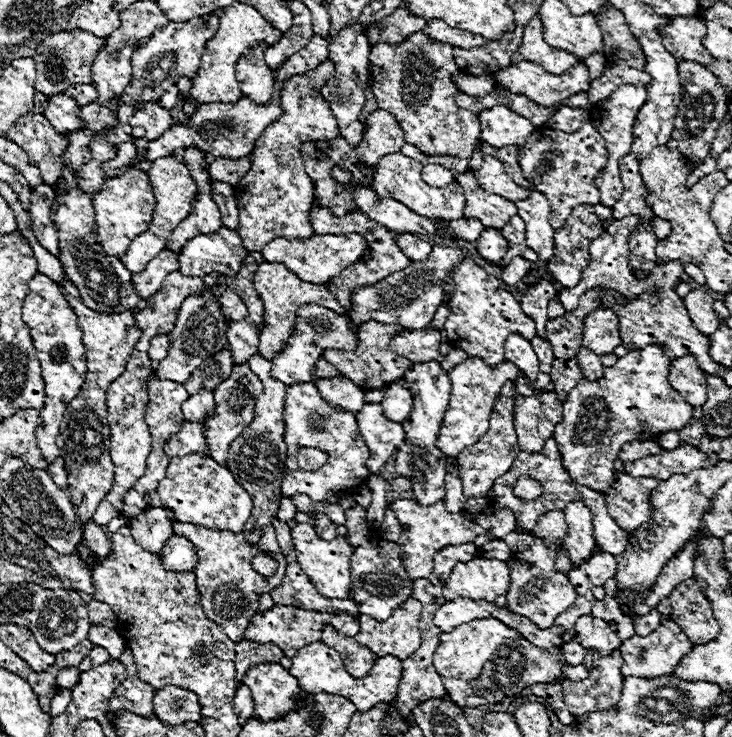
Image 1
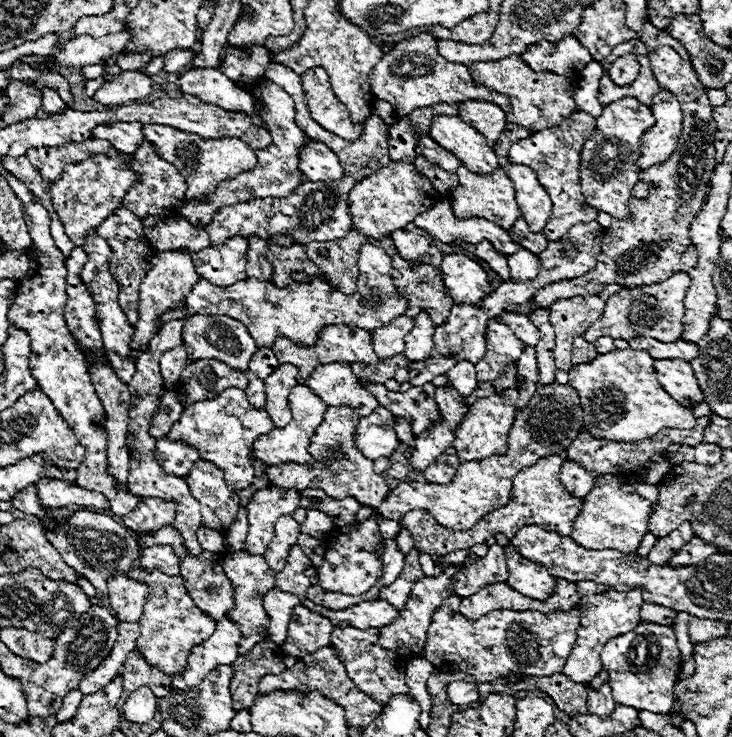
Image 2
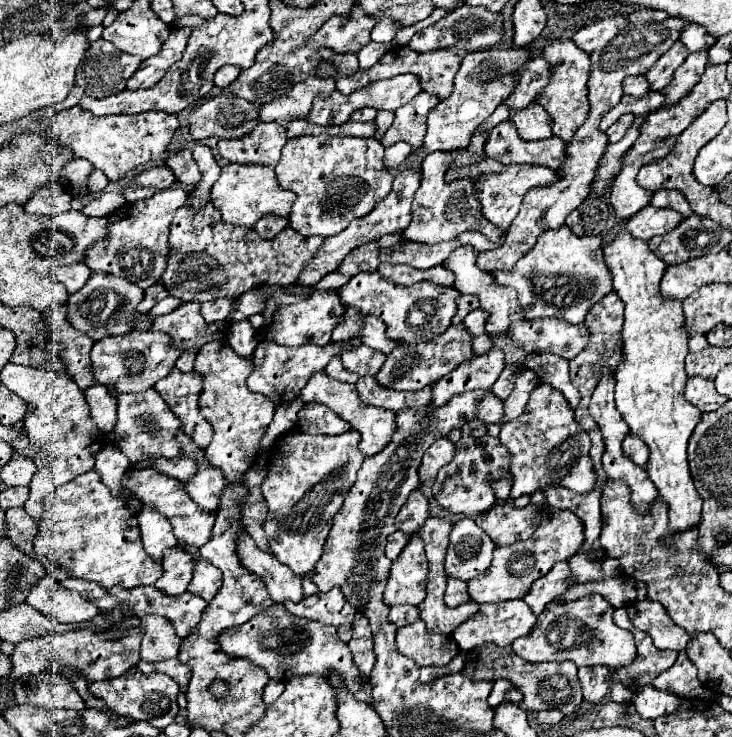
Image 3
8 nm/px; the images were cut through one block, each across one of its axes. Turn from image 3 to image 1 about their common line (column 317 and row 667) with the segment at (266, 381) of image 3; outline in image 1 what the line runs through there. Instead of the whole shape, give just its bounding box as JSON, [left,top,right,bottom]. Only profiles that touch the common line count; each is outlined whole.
[322,624,376,678]

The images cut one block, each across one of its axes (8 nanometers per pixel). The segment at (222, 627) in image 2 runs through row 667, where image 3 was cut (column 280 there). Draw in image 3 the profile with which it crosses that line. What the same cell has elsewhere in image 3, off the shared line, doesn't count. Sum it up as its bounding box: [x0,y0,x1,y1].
[210,164,296,228]

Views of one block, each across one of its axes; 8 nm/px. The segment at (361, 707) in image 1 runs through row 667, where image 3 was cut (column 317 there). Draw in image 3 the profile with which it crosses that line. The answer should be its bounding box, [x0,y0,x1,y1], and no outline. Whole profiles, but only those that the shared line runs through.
[260,290,396,458]

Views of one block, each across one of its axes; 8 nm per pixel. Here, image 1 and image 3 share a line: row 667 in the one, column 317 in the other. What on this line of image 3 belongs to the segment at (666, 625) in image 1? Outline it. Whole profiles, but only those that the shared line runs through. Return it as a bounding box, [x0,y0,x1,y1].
[218,604,372,704]

